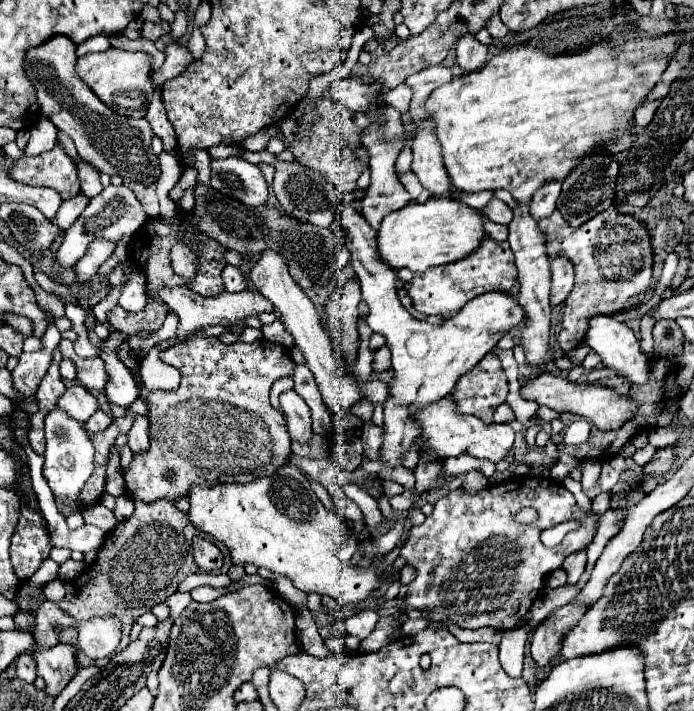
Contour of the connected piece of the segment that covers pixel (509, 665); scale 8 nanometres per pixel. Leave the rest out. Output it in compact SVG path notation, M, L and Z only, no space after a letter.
M520 628L508 630L508 634L504 634L500 640L500 662L510 676L520 676L522 672L526 640L528 640L528 634Z

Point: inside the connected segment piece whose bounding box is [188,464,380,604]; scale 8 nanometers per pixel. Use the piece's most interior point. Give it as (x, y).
(277, 522)

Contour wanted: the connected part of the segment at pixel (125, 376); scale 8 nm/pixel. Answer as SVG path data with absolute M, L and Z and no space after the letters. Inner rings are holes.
M114 330L102 342L102 348L100 348L100 358L104 360L104 368L108 374L104 392L106 392L108 402L118 404L118 406L130 406L138 398L138 388L132 374L124 366L124 362L118 358L118 348L128 340L130 340L128 334L120 334Z

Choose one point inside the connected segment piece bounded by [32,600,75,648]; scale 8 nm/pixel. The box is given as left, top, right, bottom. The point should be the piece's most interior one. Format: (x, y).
(49, 620)

